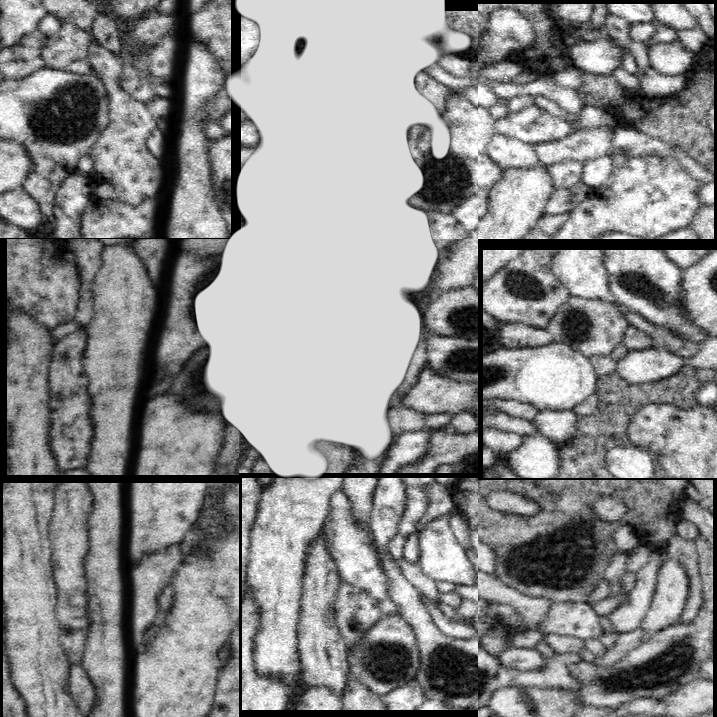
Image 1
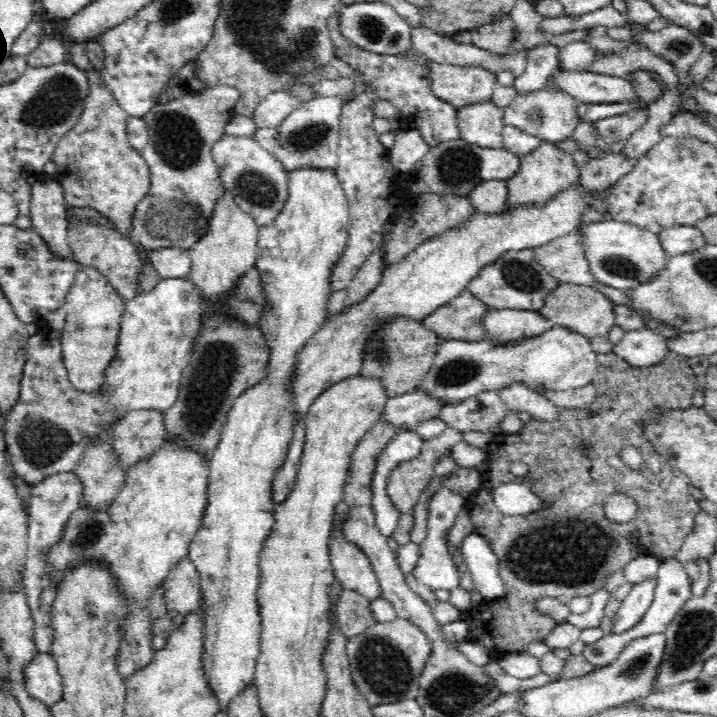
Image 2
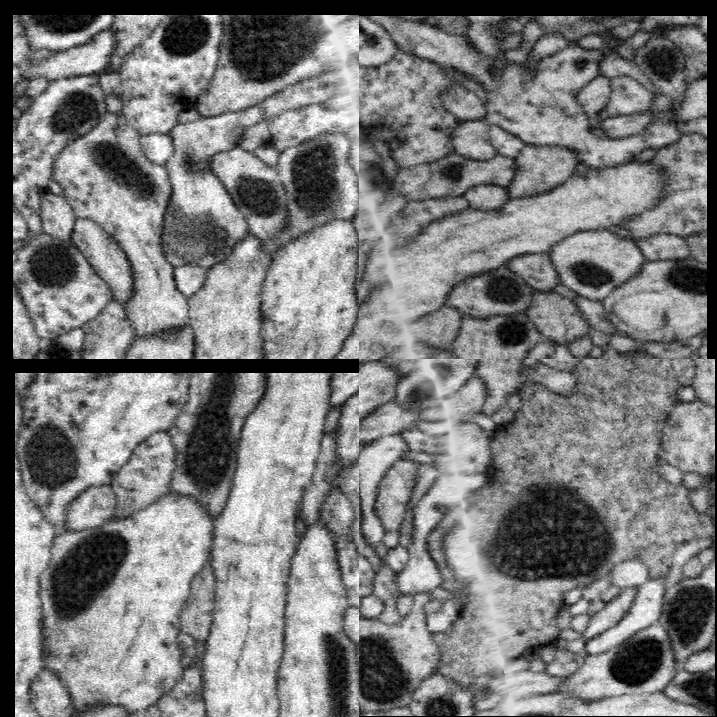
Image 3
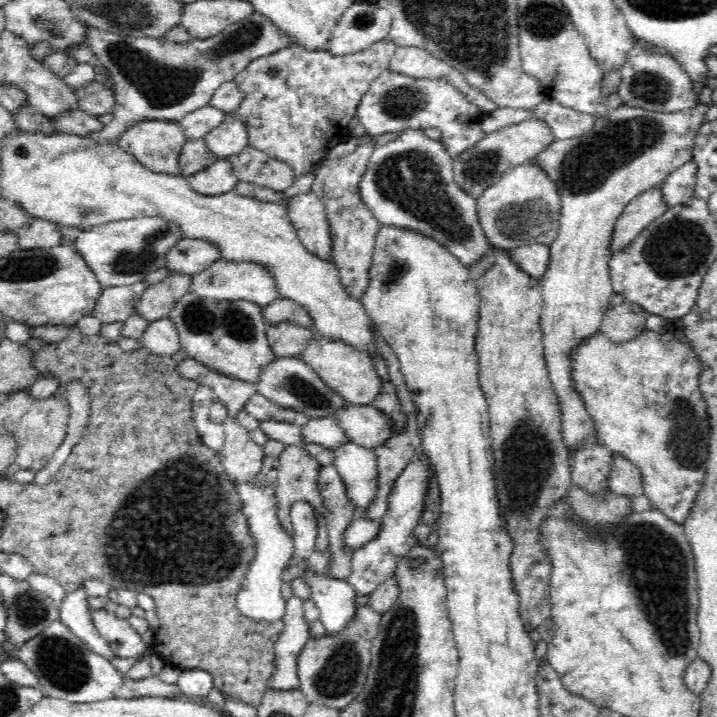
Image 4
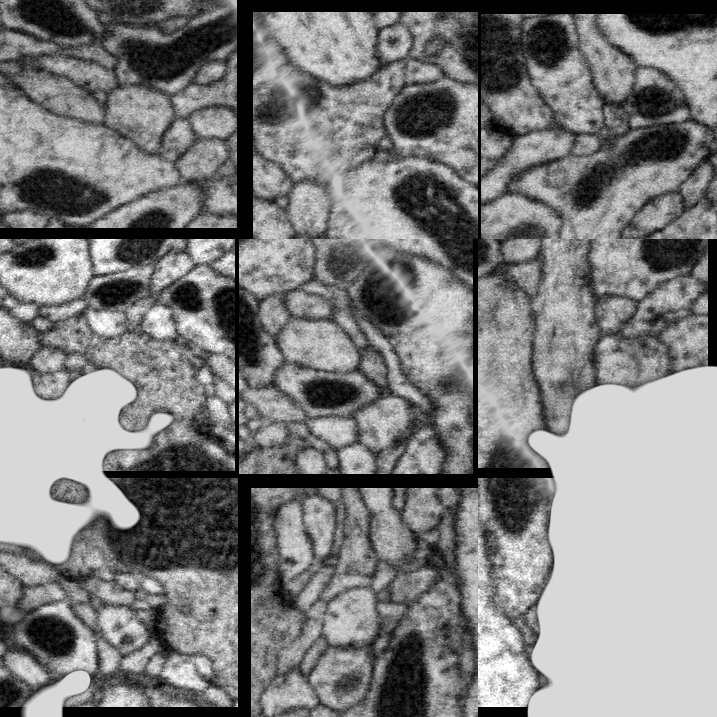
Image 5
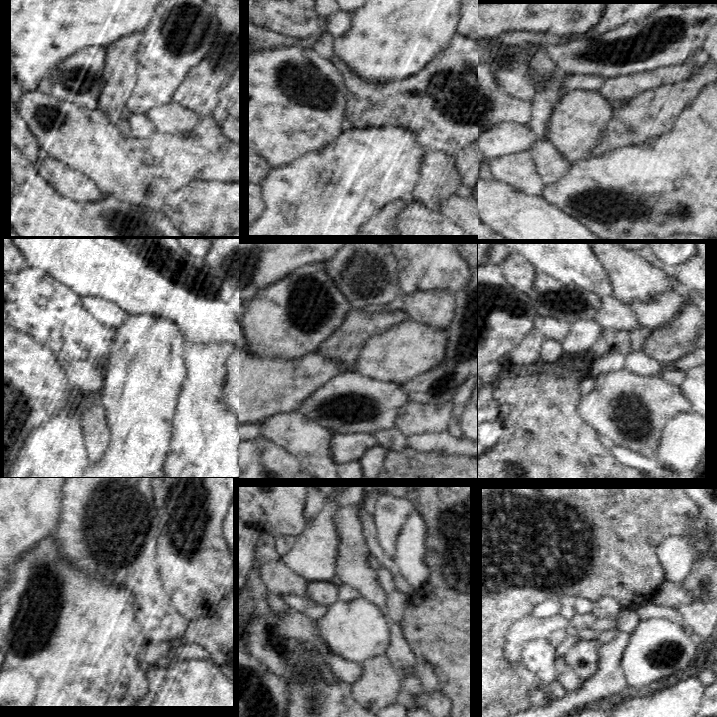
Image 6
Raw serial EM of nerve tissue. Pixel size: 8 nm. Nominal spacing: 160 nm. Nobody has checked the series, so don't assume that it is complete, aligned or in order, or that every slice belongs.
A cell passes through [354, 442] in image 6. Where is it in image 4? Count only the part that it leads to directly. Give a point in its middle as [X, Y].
[325, 432]

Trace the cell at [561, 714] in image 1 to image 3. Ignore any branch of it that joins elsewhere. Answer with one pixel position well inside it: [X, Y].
[647, 663]

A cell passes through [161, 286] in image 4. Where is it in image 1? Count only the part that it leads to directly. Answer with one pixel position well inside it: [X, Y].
[594, 327]

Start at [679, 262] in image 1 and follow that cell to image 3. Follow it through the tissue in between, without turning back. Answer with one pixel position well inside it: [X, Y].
[662, 247]

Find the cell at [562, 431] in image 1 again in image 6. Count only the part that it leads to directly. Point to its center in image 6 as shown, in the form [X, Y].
[485, 318]

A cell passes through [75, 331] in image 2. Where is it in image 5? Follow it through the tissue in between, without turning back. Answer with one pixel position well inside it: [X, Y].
[610, 312]

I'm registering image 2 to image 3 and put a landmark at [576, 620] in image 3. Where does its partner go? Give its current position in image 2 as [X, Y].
[580, 626]

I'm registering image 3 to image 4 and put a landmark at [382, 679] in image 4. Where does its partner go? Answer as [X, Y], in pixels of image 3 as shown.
[350, 698]

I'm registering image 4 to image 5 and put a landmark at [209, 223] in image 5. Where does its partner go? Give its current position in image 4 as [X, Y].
[215, 239]

